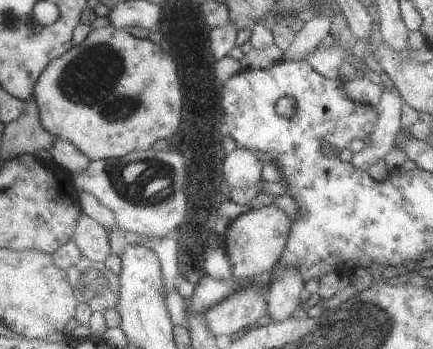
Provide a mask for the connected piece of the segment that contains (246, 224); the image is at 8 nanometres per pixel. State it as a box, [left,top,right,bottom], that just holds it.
[224,205,291,279]

